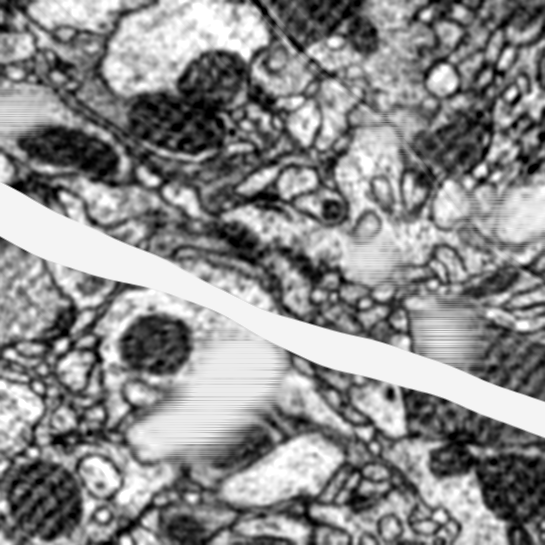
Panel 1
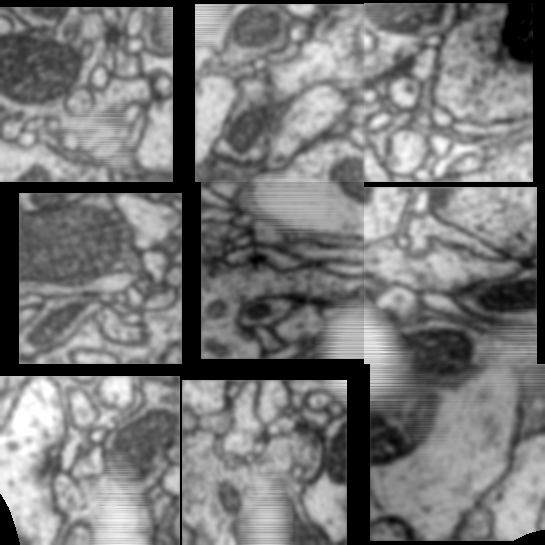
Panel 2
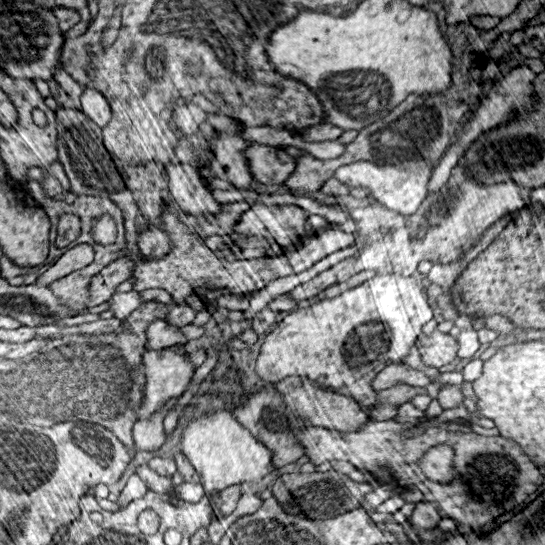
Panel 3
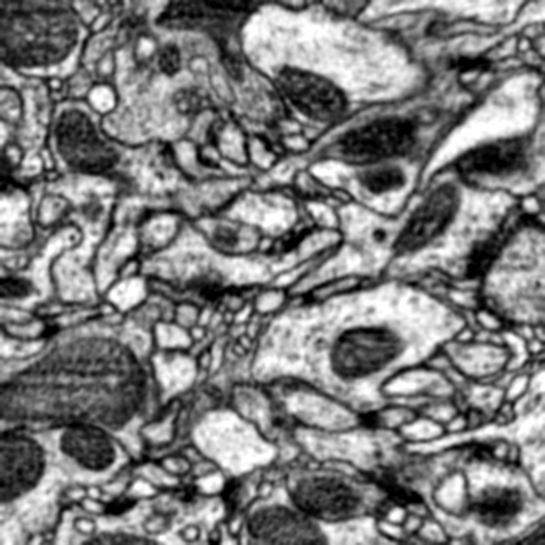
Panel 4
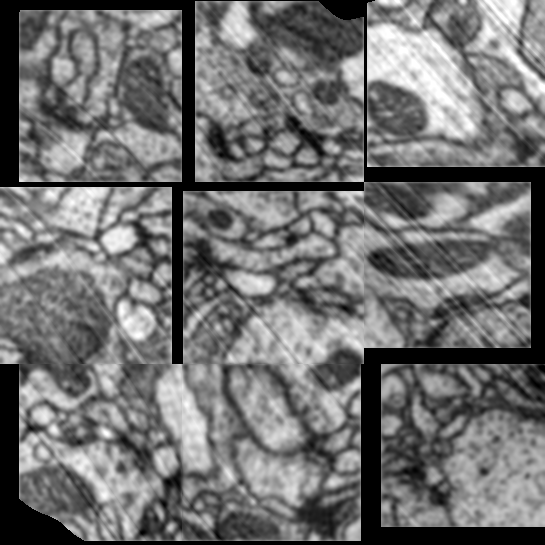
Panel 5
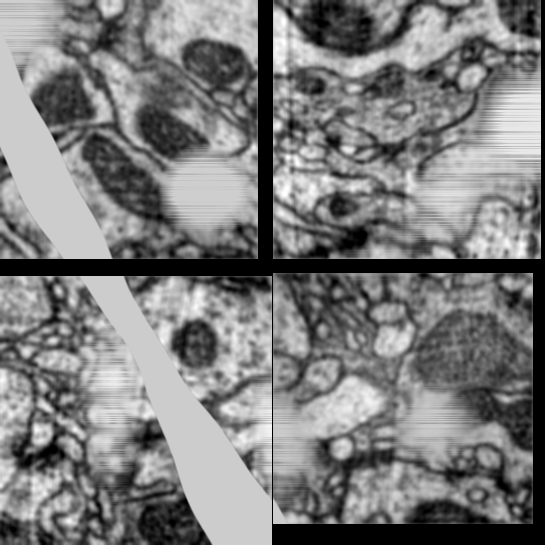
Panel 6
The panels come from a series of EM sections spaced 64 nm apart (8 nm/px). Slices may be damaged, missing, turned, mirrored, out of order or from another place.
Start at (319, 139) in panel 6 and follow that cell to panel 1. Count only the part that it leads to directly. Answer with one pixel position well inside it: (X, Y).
(335, 99)

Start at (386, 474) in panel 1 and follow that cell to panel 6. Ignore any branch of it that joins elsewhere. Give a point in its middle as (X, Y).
(381, 432)

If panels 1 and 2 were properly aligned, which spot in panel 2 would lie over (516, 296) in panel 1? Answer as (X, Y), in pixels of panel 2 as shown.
(37, 315)

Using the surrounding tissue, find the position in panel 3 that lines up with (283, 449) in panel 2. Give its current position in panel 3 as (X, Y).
(259, 106)

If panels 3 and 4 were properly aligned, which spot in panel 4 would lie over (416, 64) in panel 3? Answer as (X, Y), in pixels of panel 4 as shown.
(377, 78)

